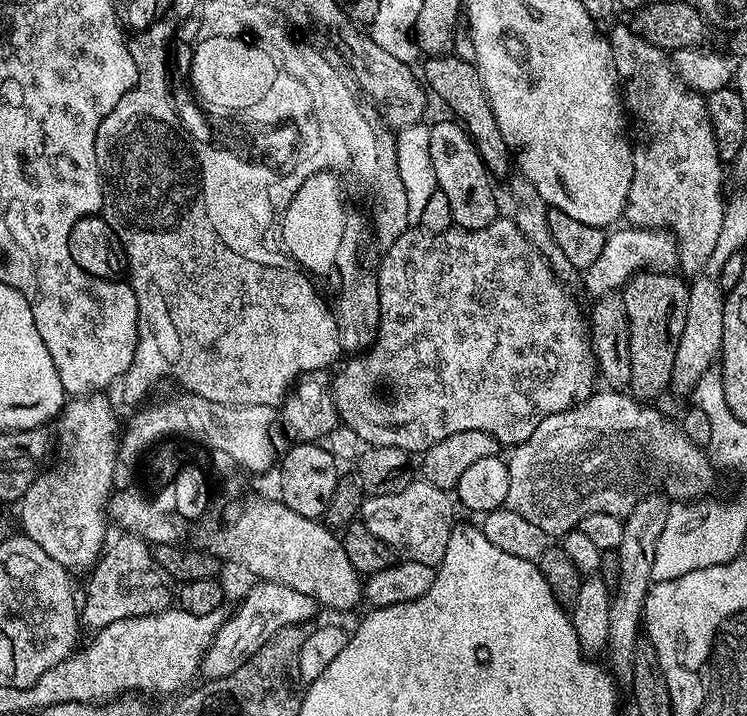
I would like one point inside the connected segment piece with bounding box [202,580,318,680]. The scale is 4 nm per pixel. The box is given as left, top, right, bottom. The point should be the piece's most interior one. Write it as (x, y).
(268, 607)

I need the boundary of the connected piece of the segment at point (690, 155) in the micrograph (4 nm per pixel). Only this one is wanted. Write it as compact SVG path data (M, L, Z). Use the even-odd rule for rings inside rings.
M627 23L614 25L607 38L614 54L614 70L620 82L622 103L634 133L631 141L634 182L630 182L623 219L634 228L658 228L671 232L676 238L679 271L685 277L694 277L702 266L706 266L706 258L710 258L714 245L718 243L726 205L724 172L720 169L722 161L714 138L712 119L708 116L708 105L701 93L692 91L681 82L669 53L646 42L646 38L639 36Z

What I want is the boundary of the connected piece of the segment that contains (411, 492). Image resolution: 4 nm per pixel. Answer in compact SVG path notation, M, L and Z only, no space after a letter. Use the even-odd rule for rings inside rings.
M416 478L406 490L398 490L398 494L368 496L360 507L359 517L375 537L386 542L403 559L437 567L444 561L451 530L456 523L454 510L453 497L445 489Z

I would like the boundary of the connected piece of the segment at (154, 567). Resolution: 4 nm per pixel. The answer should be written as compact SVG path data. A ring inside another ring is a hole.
M120 534L116 541L105 547L91 569L88 589L82 592L80 622L85 629L99 630L122 618L149 616L162 612L174 600L174 581L158 566L152 548L141 536Z

